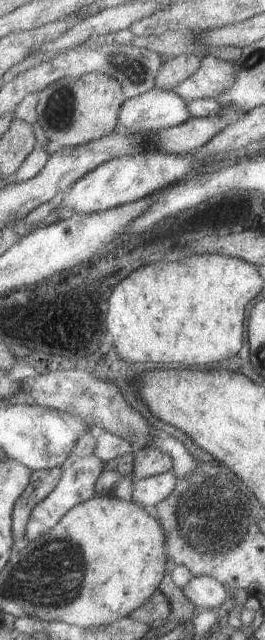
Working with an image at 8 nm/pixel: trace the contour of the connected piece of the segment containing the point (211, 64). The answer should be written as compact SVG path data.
M218 57L203 58L200 71L193 77L176 85L178 93L186 102L200 98L218 98L234 84L234 65Z

